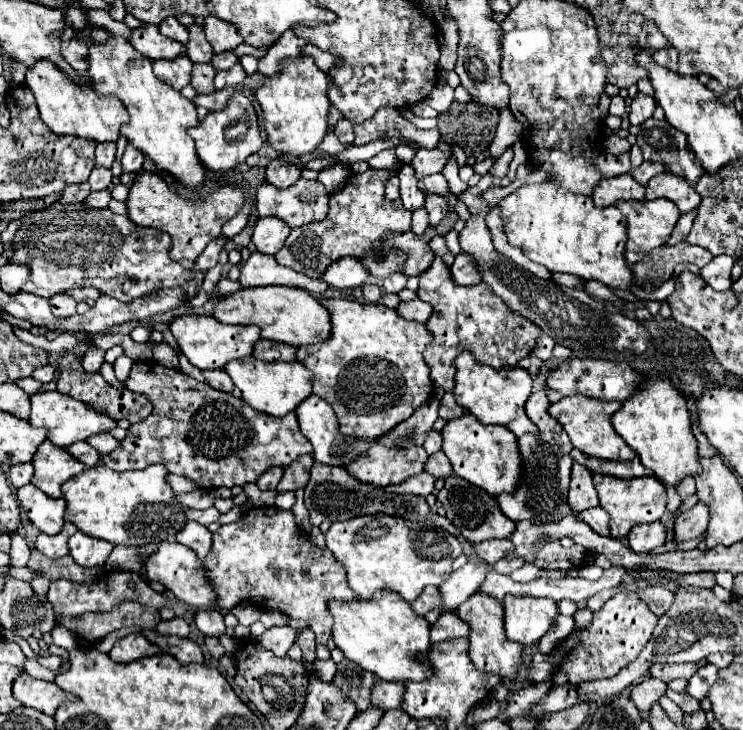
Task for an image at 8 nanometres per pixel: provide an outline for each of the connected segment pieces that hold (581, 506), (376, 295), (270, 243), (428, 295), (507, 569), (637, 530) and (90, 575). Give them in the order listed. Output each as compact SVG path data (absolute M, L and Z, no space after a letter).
M574 462L572 466L572 480L570 480L570 490L568 490L568 504L570 508L576 512L582 512L586 508L594 508L600 506L598 496L596 496L596 488L592 484L592 472Z
M366 284L366 286L362 286L362 296L364 296L366 302L378 304L380 298L382 298L382 290L380 290L380 286L376 286L376 284Z
M258 218L252 234L252 244L262 254L276 254L290 234L290 226L278 218Z
M434 258L432 266L420 276L418 298L430 302L434 308L430 320L426 322L426 328L432 332L434 340L426 346L424 360L430 368L432 386L444 392L454 389L455 367L452 366L452 360L460 352L468 350L474 354L476 362L504 370L514 368L520 358L528 356L536 344L536 338L540 336L540 330L532 322L512 312L502 300L498 300L498 296L492 294L486 284L454 284L448 266L440 258Z
M498 560L494 564L468 562L460 570L454 570L450 574L450 578L440 586L440 594L444 598L446 610L458 608L458 604L462 604L468 596L472 596L480 588L482 580L486 578L486 572L490 572L490 570L496 570L500 574L510 574L514 570L514 564L510 564L506 560Z
M662 522L638 524L628 534L630 548L638 554L654 554L660 552L666 544L666 526Z
M32 550L28 568L44 572L42 578L32 580L32 584L30 584L34 588L34 592L38 592L38 594L46 592L48 590L48 582L54 580L54 578L68 578L68 580L92 582L92 580L96 580L104 572L104 570L96 572L96 568L82 568L70 556L64 556L64 558L58 558L58 560L50 560L50 558L42 556L38 550Z

